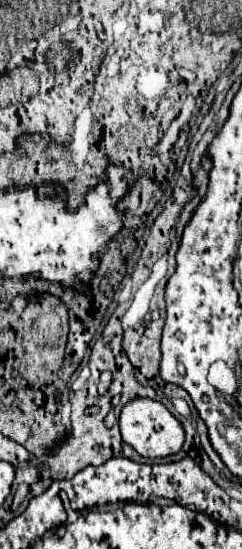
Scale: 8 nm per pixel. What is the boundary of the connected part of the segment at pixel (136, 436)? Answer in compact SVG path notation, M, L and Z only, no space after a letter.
M136 397L128 401L120 411L118 425L120 425L122 441L146 459L162 459L162 457L174 455L182 449L182 443L184 443L184 429L180 421L160 401L154 401L148 397Z

